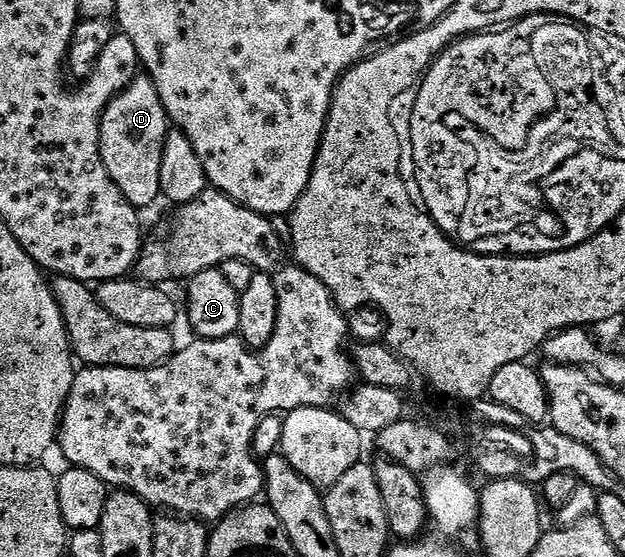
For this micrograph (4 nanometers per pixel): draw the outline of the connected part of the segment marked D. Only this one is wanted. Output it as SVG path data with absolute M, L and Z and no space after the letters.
M137 77L123 92L103 110L103 120L99 126L99 152L101 161L109 177L121 189L121 193L136 209L151 207L161 199L161 157L165 153L165 141L169 130L169 120L165 105L157 93L155 83L149 77Z

